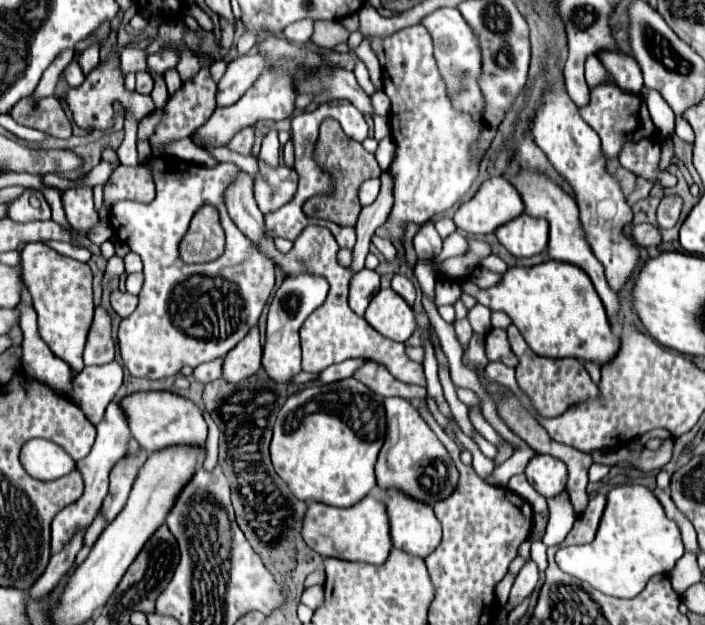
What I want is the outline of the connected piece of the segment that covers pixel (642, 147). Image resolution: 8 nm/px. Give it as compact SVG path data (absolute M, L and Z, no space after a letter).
M644 139L644 141L630 143L620 155L620 165L642 179L662 185L664 189L676 185L676 177L672 173L660 171L658 139Z

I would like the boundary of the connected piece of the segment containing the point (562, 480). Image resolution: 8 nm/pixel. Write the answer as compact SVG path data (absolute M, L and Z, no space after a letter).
M534 455L526 467L528 483L546 499L552 499L566 491L568 469L552 455Z

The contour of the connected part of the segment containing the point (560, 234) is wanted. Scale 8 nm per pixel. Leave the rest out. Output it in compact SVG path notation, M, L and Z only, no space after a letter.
M518 171L514 173L514 177L510 177L512 185L520 191L526 213L532 217L544 217L550 223L550 241L548 241L548 257L554 261L564 261L564 263L572 263L580 269L584 269L588 273L588 277L592 279L602 303L606 305L606 313L610 317L612 327L616 329L616 311L618 311L618 299L616 293L612 291L612 287L608 287L606 275L604 275L604 267L602 263L596 259L596 255L592 253L588 241L586 241L586 233L582 229L580 223L580 213L578 213L578 205L572 201L570 195L566 195L552 179L546 179L544 175L538 175L536 171Z

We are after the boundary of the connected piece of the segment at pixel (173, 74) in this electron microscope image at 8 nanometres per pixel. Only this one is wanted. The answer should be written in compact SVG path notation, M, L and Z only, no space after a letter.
M168 69L166 75L164 75L164 81L166 81L166 85L168 85L168 93L170 93L170 95L174 95L174 93L182 87L182 79L178 77L178 71L176 71L176 69Z

